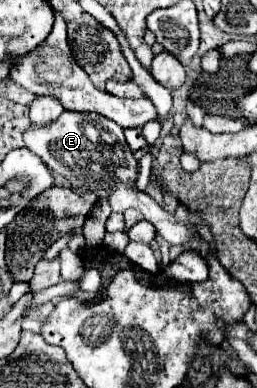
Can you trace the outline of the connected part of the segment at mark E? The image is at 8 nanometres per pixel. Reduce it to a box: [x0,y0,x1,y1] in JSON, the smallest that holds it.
[25,110,193,246]

